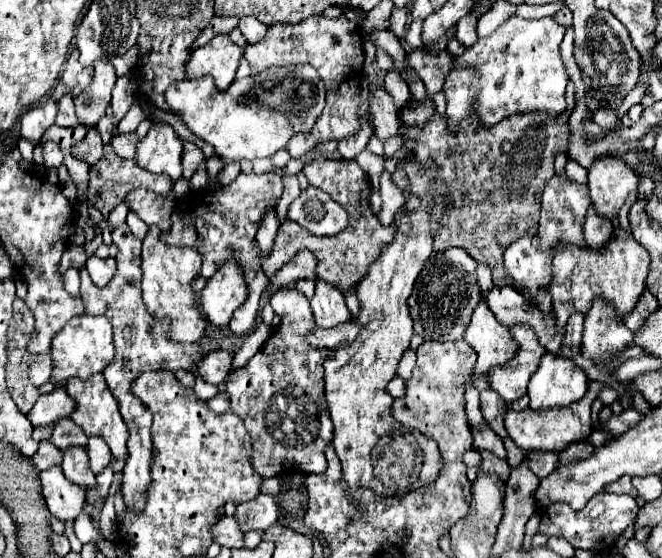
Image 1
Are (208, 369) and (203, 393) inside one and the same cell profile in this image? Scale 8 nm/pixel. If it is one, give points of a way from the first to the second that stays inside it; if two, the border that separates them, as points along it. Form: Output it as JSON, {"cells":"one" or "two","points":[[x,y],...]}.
{"cells":"two","points":[[196,374],[199,374],[207,383],[222,387]]}

